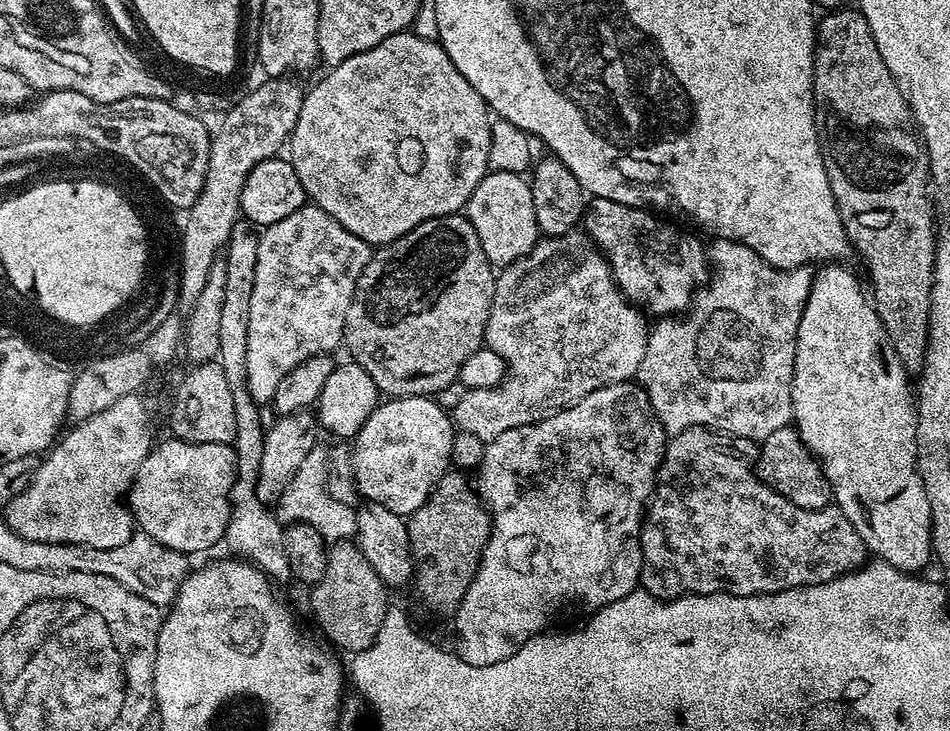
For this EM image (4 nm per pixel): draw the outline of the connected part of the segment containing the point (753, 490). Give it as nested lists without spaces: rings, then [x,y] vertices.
[[[687,428],[675,433],[667,441],[664,460],[656,471],[656,486],[652,490],[652,498],[644,513],[644,523],[640,526],[640,545],[642,546],[642,570],[640,571],[639,587],[643,591],[657,596],[660,600],[674,600],[677,596],[709,596],[710,594],[730,594],[731,596],[764,596],[770,592],[787,593],[790,588],[805,588],[811,584],[825,584],[848,572],[864,567],[869,559],[868,547],[862,542],[858,530],[850,526],[850,518],[842,514],[835,506],[806,510],[794,506],[782,494],[778,494],[770,486],[760,481],[756,474],[756,458],[758,444],[755,440],[747,440],[741,436],[729,436],[723,432],[714,432],[711,428]]]

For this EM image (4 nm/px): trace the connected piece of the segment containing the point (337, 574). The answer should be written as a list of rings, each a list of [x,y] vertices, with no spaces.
[[[345,538],[329,547],[326,574],[322,574],[322,578],[311,585],[310,592],[312,616],[324,631],[323,639],[329,645],[337,644],[347,654],[361,652],[372,645],[382,626],[382,618],[390,607],[390,592],[382,578],[374,574],[374,566],[366,562],[366,554],[362,554],[355,542]]]

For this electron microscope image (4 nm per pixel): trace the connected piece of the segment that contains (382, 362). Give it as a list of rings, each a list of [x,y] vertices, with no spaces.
[[[464,214],[430,218],[426,222],[414,226],[414,230],[402,234],[402,238],[377,247],[358,278],[352,305],[346,314],[342,344],[345,349],[348,347],[348,352],[352,355],[349,356],[351,363],[362,366],[362,370],[366,370],[366,374],[370,374],[370,378],[374,378],[374,386],[388,398],[398,396],[431,397],[436,394],[432,392],[440,392],[443,388],[450,387],[452,383],[455,385],[460,379],[460,364],[466,358],[470,358],[470,354],[474,354],[484,344],[484,323],[494,298],[496,278],[497,273],[494,271],[494,266],[486,258],[486,250],[482,250],[482,242],[478,242],[478,234],[474,234],[474,226]]]

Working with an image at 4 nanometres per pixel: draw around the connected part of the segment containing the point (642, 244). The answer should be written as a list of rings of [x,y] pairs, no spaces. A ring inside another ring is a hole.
[[[593,196],[587,201],[582,228],[592,237],[593,244],[603,252],[617,288],[629,300],[639,302],[649,317],[671,318],[687,309],[698,286],[707,281],[710,275],[708,254],[705,245],[700,245],[698,237],[684,236],[682,229],[675,228],[672,224],[663,224],[651,215],[655,216],[647,207],[635,208],[622,202],[610,202],[610,198]]]

